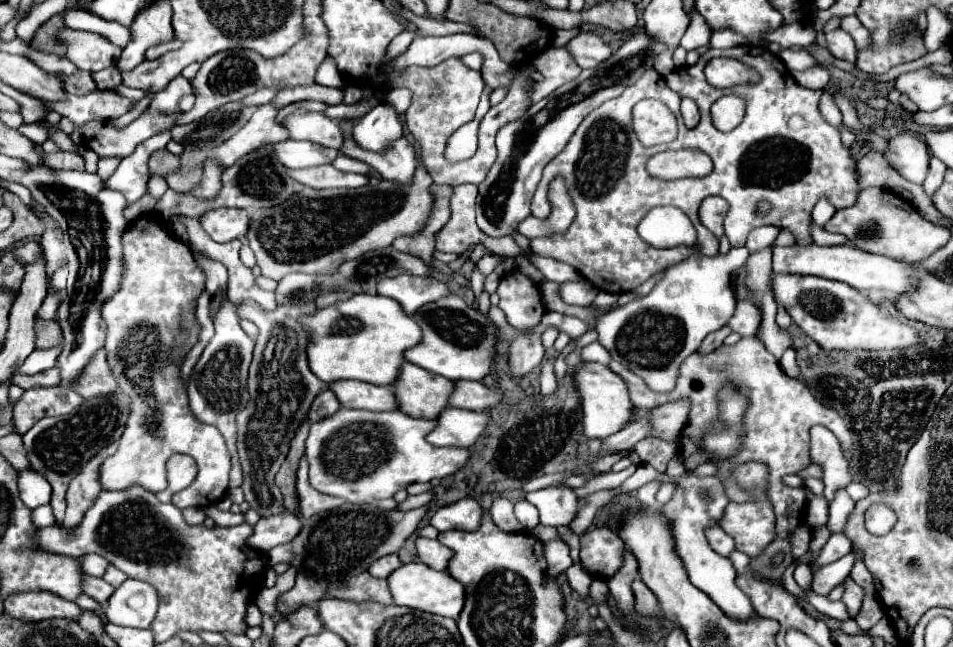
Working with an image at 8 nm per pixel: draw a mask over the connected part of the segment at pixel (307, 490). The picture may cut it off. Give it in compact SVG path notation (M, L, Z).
M302 457L302 461L300 461L296 489L298 489L300 511L302 511L302 515L304 515L306 519L312 517L312 515L316 515L316 513L322 513L322 511L330 511L330 509L334 509L334 507L340 507L340 505L344 503L344 499L324 495L324 493L316 491L316 489L308 483L308 461L306 461L306 457Z

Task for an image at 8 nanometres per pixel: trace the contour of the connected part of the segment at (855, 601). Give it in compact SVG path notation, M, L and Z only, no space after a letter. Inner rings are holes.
M848 577L848 579L846 579L846 591L844 591L842 601L846 603L848 613L850 613L852 617L856 617L856 613L860 611L862 601L864 601L864 595L866 595L866 591L864 591L860 585L856 585L856 583Z

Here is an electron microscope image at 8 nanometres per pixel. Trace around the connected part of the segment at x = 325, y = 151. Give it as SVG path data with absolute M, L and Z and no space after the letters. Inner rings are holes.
M286 139L286 141L274 143L272 149L274 149L278 161L290 169L326 165L338 155L336 149L328 149L328 147L322 147L318 143L296 141L296 139Z

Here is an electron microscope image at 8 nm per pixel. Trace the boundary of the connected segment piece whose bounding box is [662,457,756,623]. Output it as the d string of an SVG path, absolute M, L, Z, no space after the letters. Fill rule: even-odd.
M674 457L668 463L668 471L670 477L680 477L678 479L678 489L672 497L672 501L668 501L662 511L666 513L666 517L670 517L672 521L672 531L674 531L674 539L676 539L676 547L678 547L678 555L682 555L682 561L688 569L688 577L692 581L692 585L696 585L700 591L704 591L730 619L736 619L740 623L748 621L750 617L754 617L754 607L750 597L740 591L740 587L736 585L736 569L730 563L730 559L718 555L712 551L712 547L706 541L704 529L710 525L716 525L716 521L722 517L724 507L730 503L724 495L724 489L720 485L720 481L716 477L690 477L686 475L688 469L684 467L684 463Z

